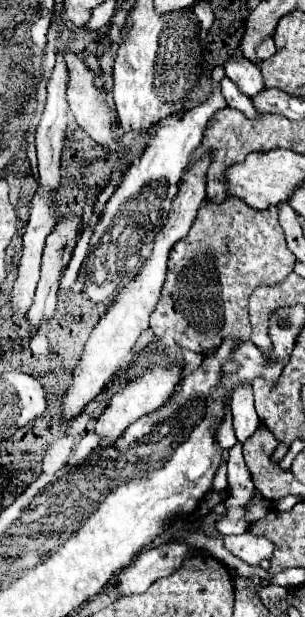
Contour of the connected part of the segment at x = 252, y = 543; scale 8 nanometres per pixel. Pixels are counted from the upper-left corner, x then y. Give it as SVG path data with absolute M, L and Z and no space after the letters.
M252 532L240 536L226 536L224 546L234 552L246 564L260 564L266 558L272 558L274 544L264 536L254 536Z

